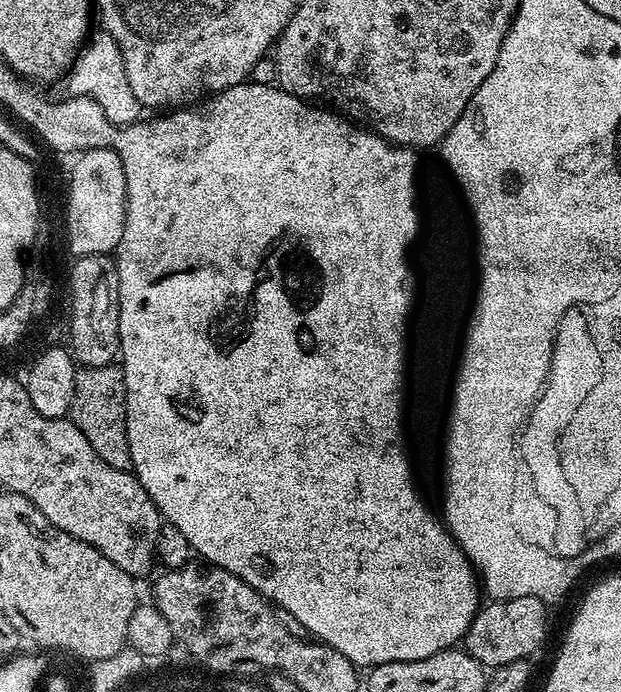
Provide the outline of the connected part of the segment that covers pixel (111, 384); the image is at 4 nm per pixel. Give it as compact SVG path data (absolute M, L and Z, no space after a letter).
M115 363L89 368L77 367L70 419L78 426L78 430L82 430L82 434L86 434L86 442L94 446L102 462L110 462L110 466L123 472L132 468L126 430L126 386L123 367Z

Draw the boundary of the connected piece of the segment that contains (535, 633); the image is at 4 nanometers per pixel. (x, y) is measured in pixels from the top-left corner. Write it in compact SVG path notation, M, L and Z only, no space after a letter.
M510 598L485 603L477 611L462 641L468 655L484 665L485 669L495 670L510 662L528 660L544 644L548 636L549 605L538 598Z

